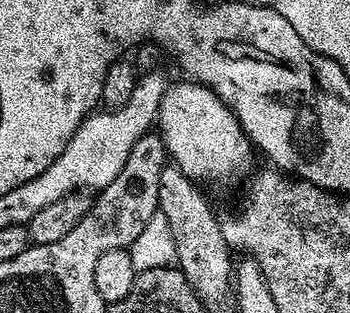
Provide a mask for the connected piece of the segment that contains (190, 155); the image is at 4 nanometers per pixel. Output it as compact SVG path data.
M192 80L184 81L174 81L170 84L165 90L163 104L159 104L155 126L165 141L166 155L186 176L198 184L210 182L213 186L229 186L232 182L239 181L241 177L244 179L254 169L253 154L255 155L255 147L243 132L237 117L233 115L233 109L211 88Z

